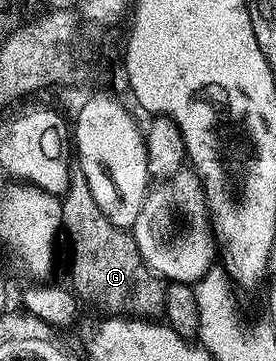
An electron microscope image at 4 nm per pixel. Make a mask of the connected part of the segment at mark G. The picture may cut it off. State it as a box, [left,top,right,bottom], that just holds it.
[61,168,166,320]

